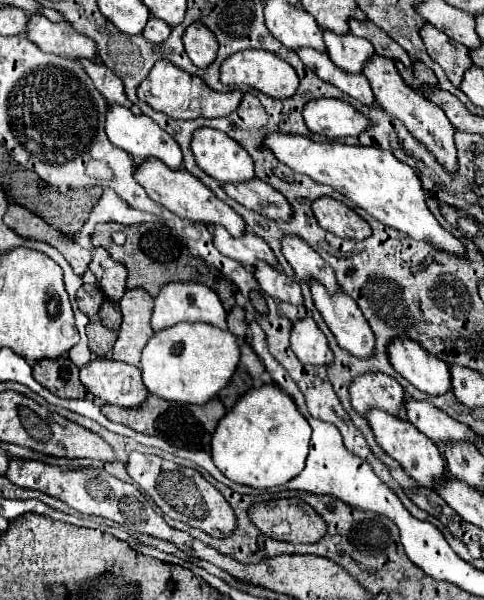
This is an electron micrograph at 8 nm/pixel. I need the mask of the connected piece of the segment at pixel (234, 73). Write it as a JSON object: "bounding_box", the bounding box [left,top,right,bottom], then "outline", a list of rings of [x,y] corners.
{"bounding_box":[221,49,299,99],"outline":[[[243,49],[239,53],[233,53],[221,63],[221,83],[223,85],[249,85],[273,99],[287,99],[295,95],[299,79],[297,79],[295,69],[287,61],[279,59],[277,55],[267,53],[263,49]]]}

